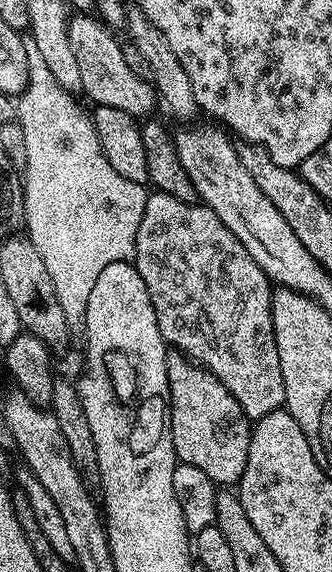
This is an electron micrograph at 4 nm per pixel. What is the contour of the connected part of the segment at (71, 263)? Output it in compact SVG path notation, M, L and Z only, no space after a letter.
M25 33L22 37L22 48L26 48L26 68L28 69L28 79L26 88L16 102L16 115L20 118L22 124L22 136L26 136L26 164L22 167L22 197L24 200L24 213L22 222L28 225L26 236L38 248L42 256L42 261L46 264L46 272L50 272L50 280L54 283L54 293L58 296L58 304L66 316L68 325L68 340L73 347L87 347L88 329L86 328L86 304L90 304L90 292L94 289L94 283L98 280L98 275L105 270L109 264L115 262L132 262L136 257L136 237L138 236L138 224L142 224L142 212L146 208L146 200L149 191L145 184L134 184L134 180L125 180L118 172L114 172L113 165L106 160L102 152L102 144L98 144L98 132L94 128L89 111L83 110L76 103L77 95L73 91L62 88L58 80L54 80L54 75L50 73L50 68L46 68L46 63L38 48L34 45L34 36Z

